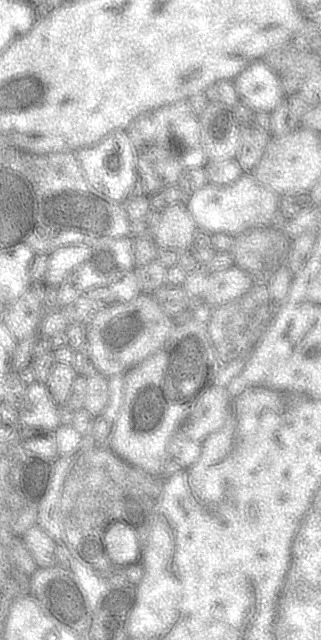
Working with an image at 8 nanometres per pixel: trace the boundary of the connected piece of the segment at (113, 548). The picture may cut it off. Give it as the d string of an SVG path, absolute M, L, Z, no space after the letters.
M124 523L110 524L104 533L107 555L113 563L129 565L138 558L138 542L134 531Z

